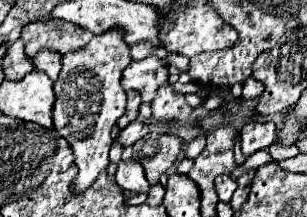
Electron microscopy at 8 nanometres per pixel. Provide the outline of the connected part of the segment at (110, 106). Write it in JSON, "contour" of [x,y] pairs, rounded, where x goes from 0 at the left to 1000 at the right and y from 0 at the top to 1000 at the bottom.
{"contour":[[[349,138],[349,157],[303,166],[296,194],[257,240],[205,258],[205,313],[199,313],[192,369],[179,378],[186,470],[173,498],[173,553],[179,553],[186,618],[218,627],[218,654],[244,719],[244,756],[257,774],[251,811],[231,829],[238,894],[270,894],[309,839],[309,820],[355,765],[349,710],[368,664],[362,590],[388,553],[388,535],[407,516],[407,415],[394,396],[394,332],[407,323],[420,286],[427,286],[427,249],[420,249],[420,212],[401,194],[401,138]]]}

